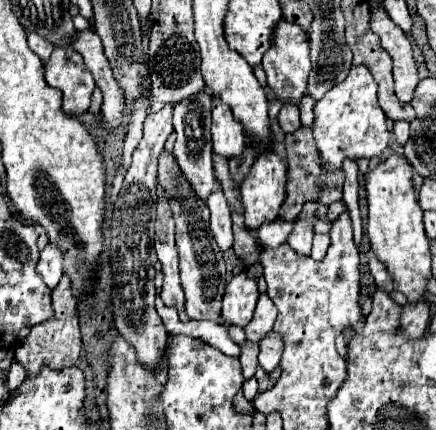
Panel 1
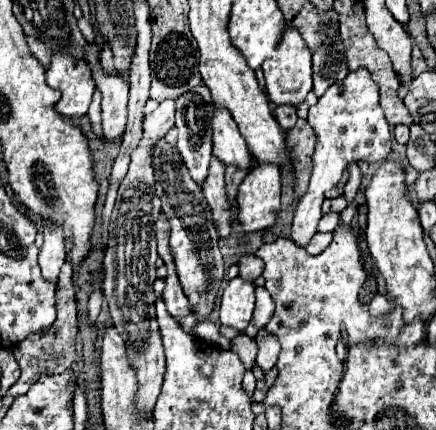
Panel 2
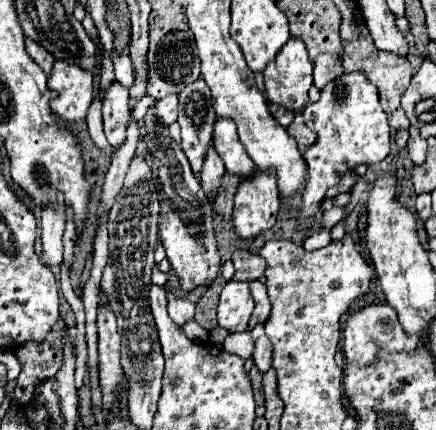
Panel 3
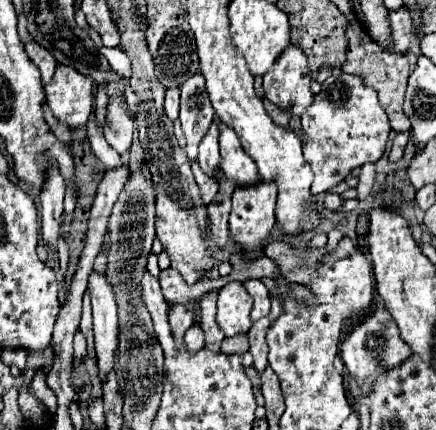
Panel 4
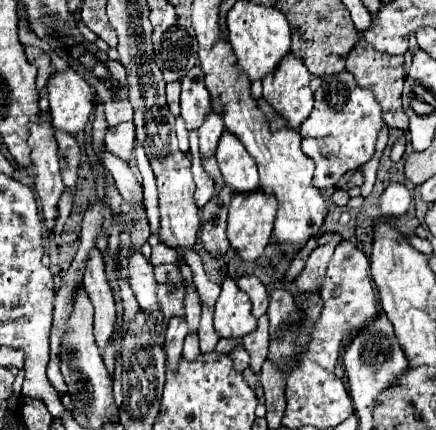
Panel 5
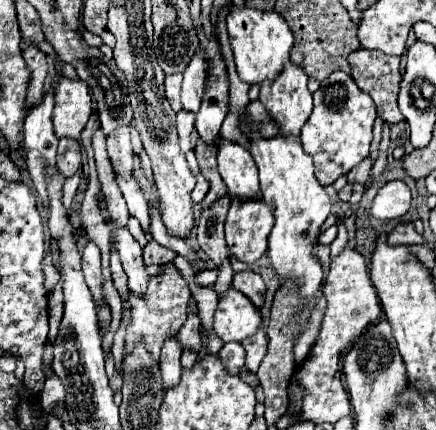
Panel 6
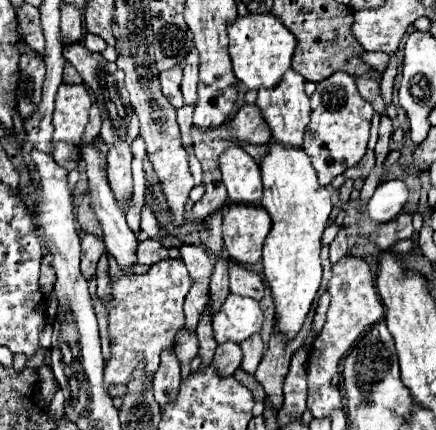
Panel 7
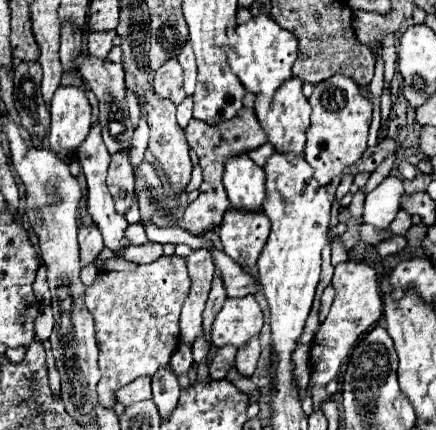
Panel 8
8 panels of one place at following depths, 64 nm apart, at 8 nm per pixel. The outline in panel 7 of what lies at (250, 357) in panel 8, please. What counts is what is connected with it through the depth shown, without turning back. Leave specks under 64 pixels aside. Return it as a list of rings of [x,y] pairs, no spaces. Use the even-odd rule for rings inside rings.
[[[254,334],[250,336],[248,340],[244,340],[240,344],[242,352],[244,352],[244,358],[242,358],[242,368],[248,372],[248,374],[254,374],[260,360],[262,360],[262,352],[264,352],[264,344],[262,344],[262,338],[260,334]]]

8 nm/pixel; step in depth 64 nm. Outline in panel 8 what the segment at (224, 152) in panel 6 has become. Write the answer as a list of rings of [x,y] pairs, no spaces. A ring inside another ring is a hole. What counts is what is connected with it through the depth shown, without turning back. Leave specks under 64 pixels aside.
[[[248,154],[232,156],[224,162],[224,188],[232,208],[260,210],[266,196],[264,170],[256,166]]]

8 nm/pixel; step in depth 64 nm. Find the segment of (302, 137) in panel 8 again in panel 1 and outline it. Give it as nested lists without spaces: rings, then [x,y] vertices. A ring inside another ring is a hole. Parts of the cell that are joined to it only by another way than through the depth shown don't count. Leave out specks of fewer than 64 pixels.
[[[286,18],[278,20],[274,34],[272,34],[272,52],[264,56],[262,66],[268,76],[268,86],[276,92],[282,102],[298,102],[308,84],[310,74],[310,48],[308,48],[308,34],[294,22]]]

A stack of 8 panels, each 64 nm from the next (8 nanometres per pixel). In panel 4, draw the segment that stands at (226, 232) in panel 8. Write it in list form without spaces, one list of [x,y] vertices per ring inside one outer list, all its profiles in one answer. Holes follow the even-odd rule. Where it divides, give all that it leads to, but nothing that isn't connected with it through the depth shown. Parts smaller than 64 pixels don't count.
[[[258,180],[252,186],[236,188],[232,196],[230,212],[230,236],[244,246],[244,250],[256,250],[264,246],[276,216],[276,184]]]

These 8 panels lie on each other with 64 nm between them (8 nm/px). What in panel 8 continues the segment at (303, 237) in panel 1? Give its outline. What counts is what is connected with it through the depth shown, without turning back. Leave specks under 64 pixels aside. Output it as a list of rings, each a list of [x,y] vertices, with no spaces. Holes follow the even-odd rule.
[[[334,74],[332,78],[316,84],[312,96],[312,122],[306,132],[306,160],[314,168],[314,178],[318,184],[326,186],[332,178],[340,176],[346,166],[352,166],[360,160],[366,150],[368,128],[372,120],[372,104],[360,96],[358,84],[342,74]]]

